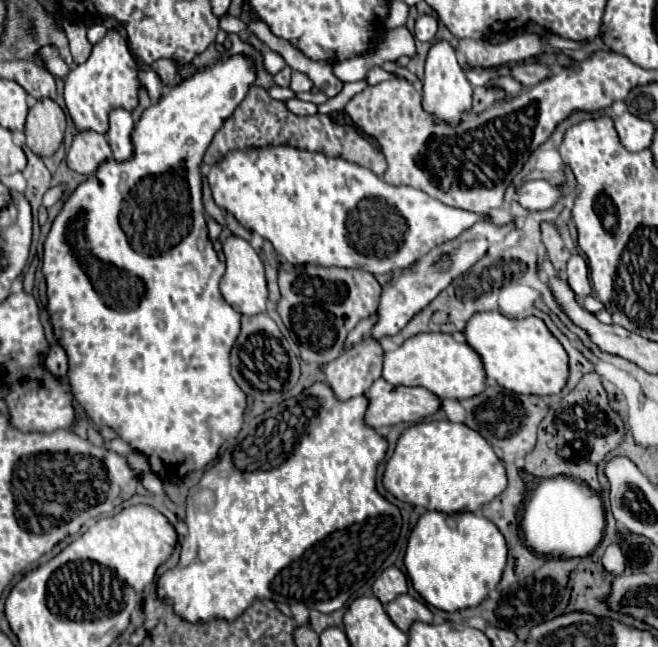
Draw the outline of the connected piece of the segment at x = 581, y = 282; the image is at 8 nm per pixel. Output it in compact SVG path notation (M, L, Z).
M579 254L571 256L571 260L567 264L567 276L569 276L569 286L575 294L579 294L583 298L591 294L589 268L587 268L587 262Z

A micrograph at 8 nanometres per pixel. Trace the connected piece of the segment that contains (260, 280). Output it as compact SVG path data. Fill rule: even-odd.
M229 236L223 242L223 254L227 262L227 270L221 278L221 294L223 298L241 314L255 316L259 312L265 312L267 304L267 280L265 280L265 268L259 258L259 254L251 248L251 244L239 236Z

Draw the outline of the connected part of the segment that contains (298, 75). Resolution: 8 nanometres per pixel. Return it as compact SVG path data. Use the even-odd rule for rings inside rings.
M293 72L293 76L291 76L291 90L295 92L295 94L299 94L299 92L309 92L313 88L313 84L311 84L311 80L303 74L303 72Z

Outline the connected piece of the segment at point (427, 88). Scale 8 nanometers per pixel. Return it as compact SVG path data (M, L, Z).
M439 40L433 42L433 46L429 48L427 60L425 60L425 78L423 78L423 108L431 114L435 114L435 118L439 122L449 122L449 124L457 124L465 110L471 108L471 84L465 78L463 68L457 62L455 56L455 48L447 42L447 40Z

